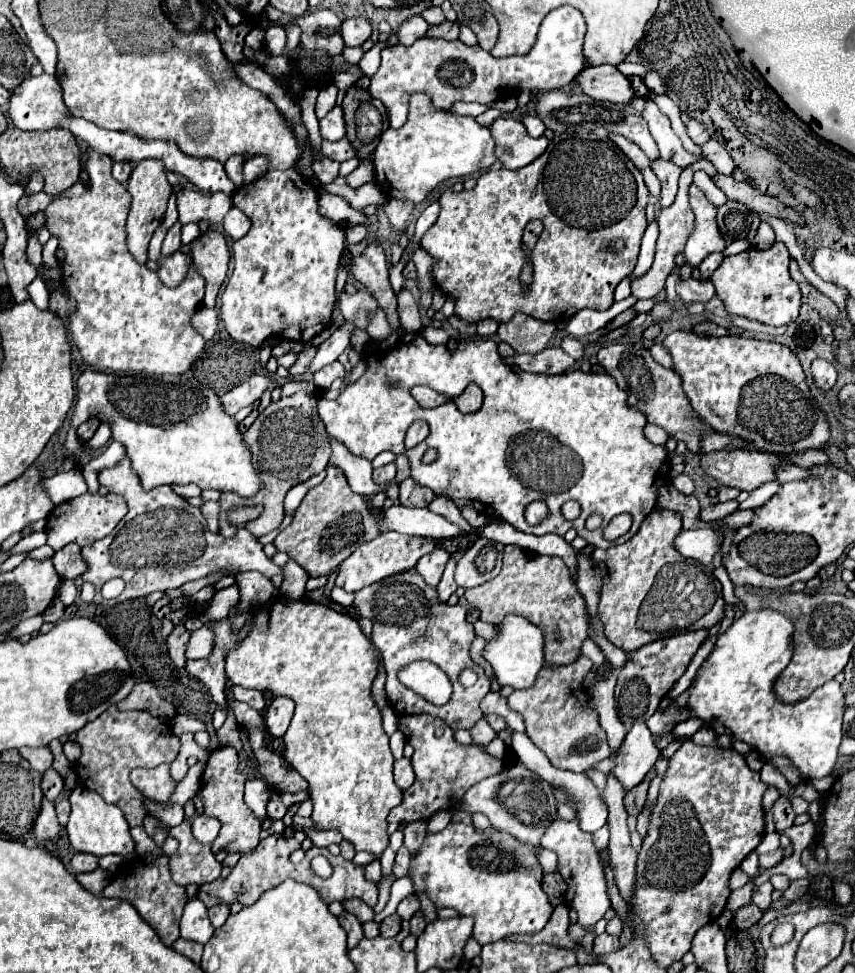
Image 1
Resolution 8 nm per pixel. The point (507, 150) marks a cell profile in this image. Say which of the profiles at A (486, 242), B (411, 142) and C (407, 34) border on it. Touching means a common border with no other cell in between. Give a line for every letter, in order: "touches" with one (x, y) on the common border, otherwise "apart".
A: touches (526, 165)
B: touches (495, 144)
C: apart

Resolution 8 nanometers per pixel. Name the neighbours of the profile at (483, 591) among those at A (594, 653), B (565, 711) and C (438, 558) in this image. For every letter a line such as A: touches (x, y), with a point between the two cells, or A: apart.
A: touches (582, 645)
B: touches (565, 664)
C: apart

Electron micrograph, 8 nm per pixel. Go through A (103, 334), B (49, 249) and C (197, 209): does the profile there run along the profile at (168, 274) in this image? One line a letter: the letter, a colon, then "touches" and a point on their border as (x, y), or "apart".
A: touches (176, 283)
B: apart
C: apart

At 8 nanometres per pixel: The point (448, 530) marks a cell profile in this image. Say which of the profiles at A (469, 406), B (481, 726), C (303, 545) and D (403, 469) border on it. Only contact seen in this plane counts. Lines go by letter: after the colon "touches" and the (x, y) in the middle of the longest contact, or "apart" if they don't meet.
A: apart
B: apart
C: touches (379, 523)
D: apart

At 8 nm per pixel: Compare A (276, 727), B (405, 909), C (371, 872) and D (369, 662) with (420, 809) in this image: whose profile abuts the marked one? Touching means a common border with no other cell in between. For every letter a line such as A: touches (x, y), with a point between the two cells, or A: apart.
A: apart
B: apart
C: apart
D: touches (394, 806)

